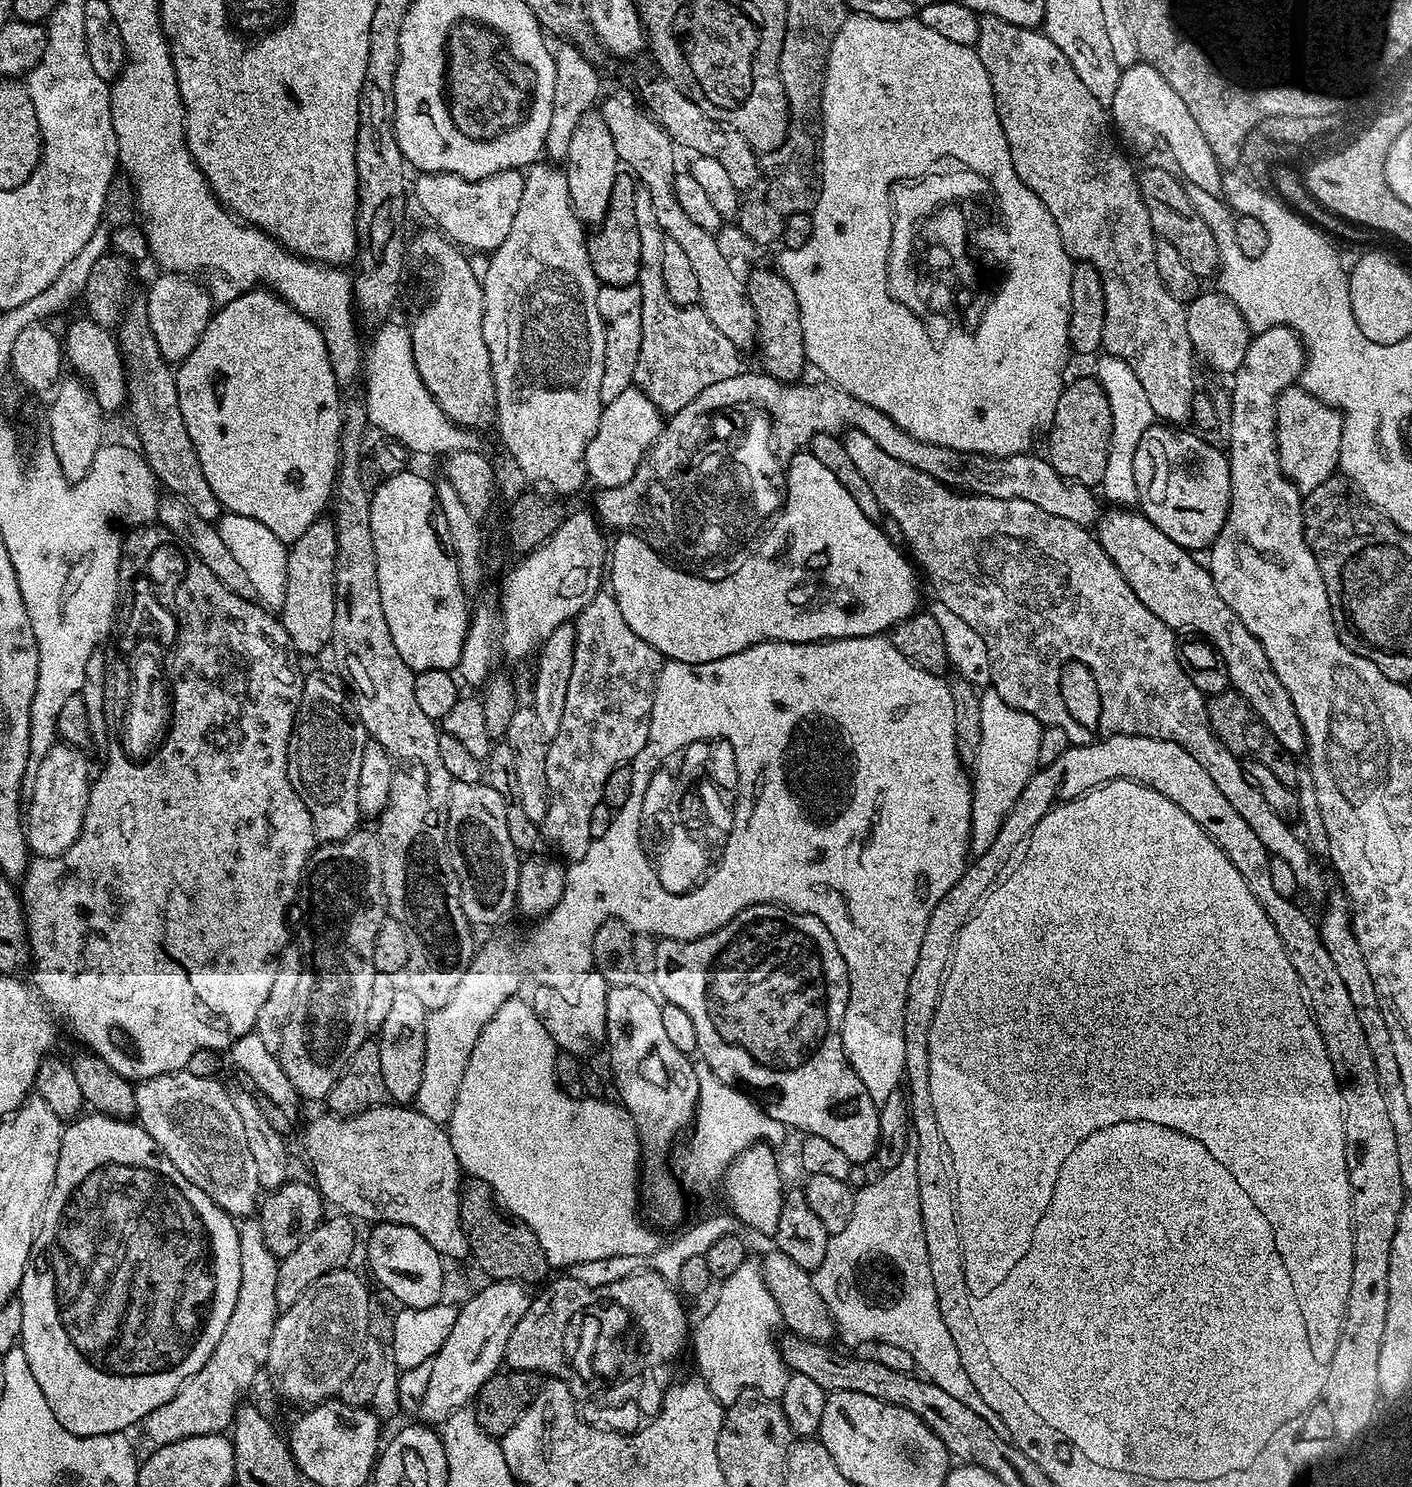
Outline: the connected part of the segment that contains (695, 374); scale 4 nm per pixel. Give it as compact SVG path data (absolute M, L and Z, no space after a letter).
M641 186L636 189L634 214L638 217L638 238L642 238L638 281L642 294L642 350L638 354L638 366L634 366L634 384L655 400L661 413L671 414L692 402L714 382L738 375L742 371L742 352L714 327L700 307L683 308L666 294L662 282L662 242L666 237L658 226L650 190Z

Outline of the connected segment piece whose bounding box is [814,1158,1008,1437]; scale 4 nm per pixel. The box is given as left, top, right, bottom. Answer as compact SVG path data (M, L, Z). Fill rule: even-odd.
M902 1158L902 1162L894 1162L891 1169L892 1171L881 1180L866 1185L862 1190L859 1189L854 1214L850 1214L850 1222L846 1222L846 1227L841 1232L831 1233L824 1264L818 1266L814 1273L814 1283L818 1294L822 1294L822 1302L826 1302L826 1306L830 1310L839 1339L844 1339L848 1344L870 1343L869 1345L871 1345L873 1342L879 1342L890 1346L902 1346L902 1350L906 1350L910 1354L910 1358L914 1358L917 1369L927 1379L942 1386L942 1390L946 1390L946 1394L952 1395L953 1398L964 1400L966 1406L970 1406L970 1410L974 1410L974 1414L978 1414L978 1418L986 1418L986 1422L990 1426L990 1430L994 1430L994 1434L1007 1437L1008 1431L1002 1420L998 1418L998 1414L994 1414L994 1410L990 1410L990 1406L986 1406L986 1402L980 1400L978 1389L970 1382L966 1369L962 1367L962 1358L958 1358L958 1349L954 1347L954 1338L950 1338L950 1330L946 1330L946 1322L942 1322L942 1314L938 1314L938 1294L934 1294L934 1277L930 1274L930 1254L926 1254L926 1233L922 1231L922 1206L918 1202L918 1162L916 1158Z

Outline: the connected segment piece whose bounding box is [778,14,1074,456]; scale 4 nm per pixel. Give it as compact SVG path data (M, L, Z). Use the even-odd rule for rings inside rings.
M863 14L849 15L842 22L842 30L834 38L834 46L830 46L828 69L824 72L824 89L822 90L822 114L824 115L824 135L820 142L820 197L819 204L824 204L824 212L811 212L812 233L810 242L804 248L789 248L781 251L778 271L784 281L791 286L798 298L800 317L802 318L802 338L804 354L809 365L816 364L823 379L836 385L846 394L858 398L863 404L869 404L881 416L887 416L897 428L900 428L921 444L934 444L938 448L949 448L961 454L972 456L1023 456L1029 451L1032 439L1039 428L1051 429L1052 419L1058 406L1060 393L1066 387L1066 380L1060 375L1064 372L1064 363L1070 357L1068 347L1068 319L1070 318L1070 278L1071 271L1064 276L1052 276L1052 288L1048 284L1040 284L1040 280L1048 280L1048 268L1052 272L1060 272L1060 256L1068 256L1064 265L1069 269L1074 261L1069 256L1066 246L1062 246L1062 234L1058 234L1058 226L1054 218L1050 218L1050 210L1018 178L1014 170L1014 162L1010 158L1010 146L1006 142L1006 134L1002 130L1002 122L998 118L998 110L994 102L994 90L990 86L990 74L986 74L986 66L982 66L982 58L975 47L958 46L958 42L950 42L942 38L936 31L922 26L919 18L911 20L883 20ZM936 156L952 156L952 160L964 160L968 168L976 168L976 172L984 172L988 180L992 180L992 192L996 192L996 208L1000 208L1000 228L980 228L980 240L972 240L972 244L984 244L984 252L1012 252L1012 264L1008 264L1008 284L1004 284L1004 292L996 296L996 304L988 308L988 316L984 316L984 324L980 324L980 336L976 340L956 340L952 344L952 352L932 352L928 348L928 336L924 336L924 328L904 312L904 308L896 308L888 296L884 296L884 252L888 252L888 244L884 244L884 232L880 232L880 220L876 220L876 236L840 236L840 204L849 204L858 210L875 210L880 212L880 204L888 204L888 184L896 180L896 176L916 176L916 172L924 172L924 164L932 164Z

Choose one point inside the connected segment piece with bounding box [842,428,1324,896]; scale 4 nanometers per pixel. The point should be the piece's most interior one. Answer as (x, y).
(1069, 643)

